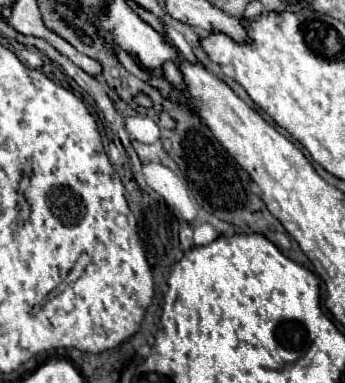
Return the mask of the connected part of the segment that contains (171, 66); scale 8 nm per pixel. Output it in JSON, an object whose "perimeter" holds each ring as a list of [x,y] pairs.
{"perimeter":[[[166,62],[166,64],[164,64],[164,78],[166,78],[170,84],[174,84],[176,88],[182,86],[182,74],[180,74],[180,70],[178,70],[178,66],[176,66],[174,62]]]}

